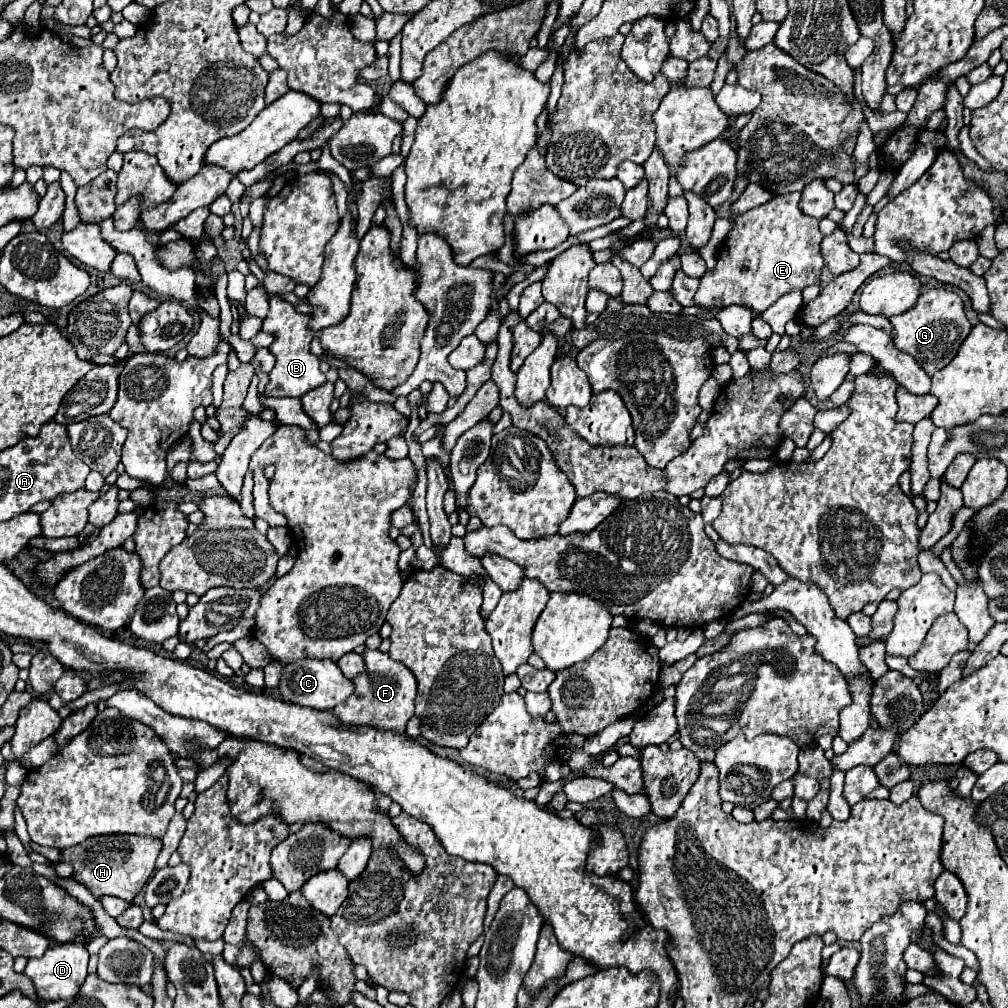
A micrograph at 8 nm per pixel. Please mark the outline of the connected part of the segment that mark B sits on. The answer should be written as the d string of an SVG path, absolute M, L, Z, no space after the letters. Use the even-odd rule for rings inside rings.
M274 294L270 298L270 310L268 310L268 316L264 318L262 332L274 336L274 342L270 344L268 350L276 356L276 366L270 372L270 382L266 384L266 390L264 390L266 396L278 396L278 398L294 396L294 398L300 398L308 390L326 382L324 372L320 372L320 358L310 352L310 342L312 342L312 336L314 336L312 328L308 326L310 320L312 320L310 314L296 312L296 308L290 302L286 302L282 296Z

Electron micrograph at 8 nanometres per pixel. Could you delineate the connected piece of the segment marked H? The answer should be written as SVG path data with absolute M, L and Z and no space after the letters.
M106 834L88 838L84 844L78 844L76 848L62 850L62 862L70 862L74 866L74 880L84 884L96 898L110 894L126 902L132 902L132 898L152 876L160 848L160 838L140 834Z

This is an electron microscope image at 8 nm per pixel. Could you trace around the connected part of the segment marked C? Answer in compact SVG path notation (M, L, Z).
M308 658L308 660L296 660L284 666L284 674L278 690L282 698L292 704L308 706L314 710L334 710L338 704L348 700L348 696L354 692L354 682L340 672L336 662Z

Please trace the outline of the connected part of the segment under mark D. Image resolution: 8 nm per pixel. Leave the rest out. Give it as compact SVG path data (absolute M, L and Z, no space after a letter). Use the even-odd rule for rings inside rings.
M54 944L42 958L32 958L26 964L24 974L34 982L36 992L42 1000L60 1000L72 998L80 990L80 984L86 980L86 966L88 966L88 950L82 944Z

